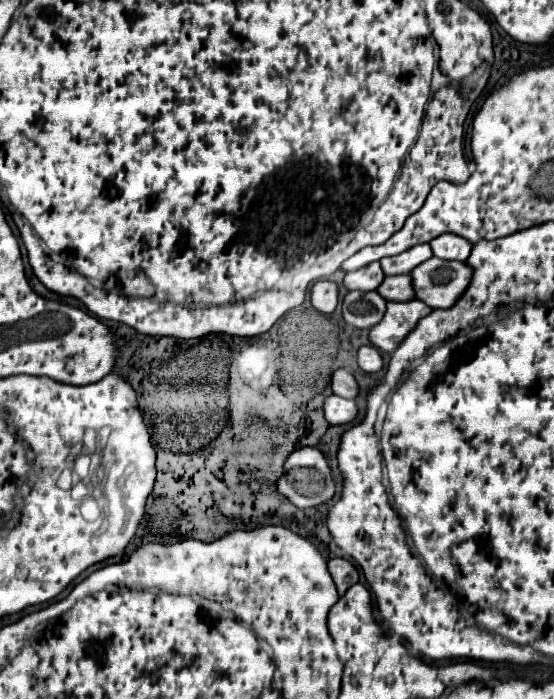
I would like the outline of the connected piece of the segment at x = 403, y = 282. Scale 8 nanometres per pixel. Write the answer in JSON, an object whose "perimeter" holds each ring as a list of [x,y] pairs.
{"perimeter":[[[385,276],[377,292],[389,302],[407,302],[415,298],[411,276]]]}

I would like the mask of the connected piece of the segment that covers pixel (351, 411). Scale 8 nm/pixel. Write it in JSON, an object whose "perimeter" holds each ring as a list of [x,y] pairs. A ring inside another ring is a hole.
{"perimeter":[[[335,394],[325,398],[325,418],[331,426],[349,424],[357,418],[357,414],[359,414],[359,408],[353,400],[345,400]]]}

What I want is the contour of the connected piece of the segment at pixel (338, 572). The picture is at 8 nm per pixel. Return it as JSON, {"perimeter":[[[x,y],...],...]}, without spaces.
{"perimeter":[[[343,558],[329,560],[329,572],[333,576],[333,582],[337,586],[339,596],[343,596],[359,580],[357,568],[349,560],[343,560]]]}

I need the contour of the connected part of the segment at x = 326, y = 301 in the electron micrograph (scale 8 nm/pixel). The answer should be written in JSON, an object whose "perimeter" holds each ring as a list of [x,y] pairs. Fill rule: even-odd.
{"perimeter":[[[319,280],[313,284],[311,290],[311,304],[323,312],[323,314],[331,314],[335,310],[339,302],[339,286],[331,280]]]}

